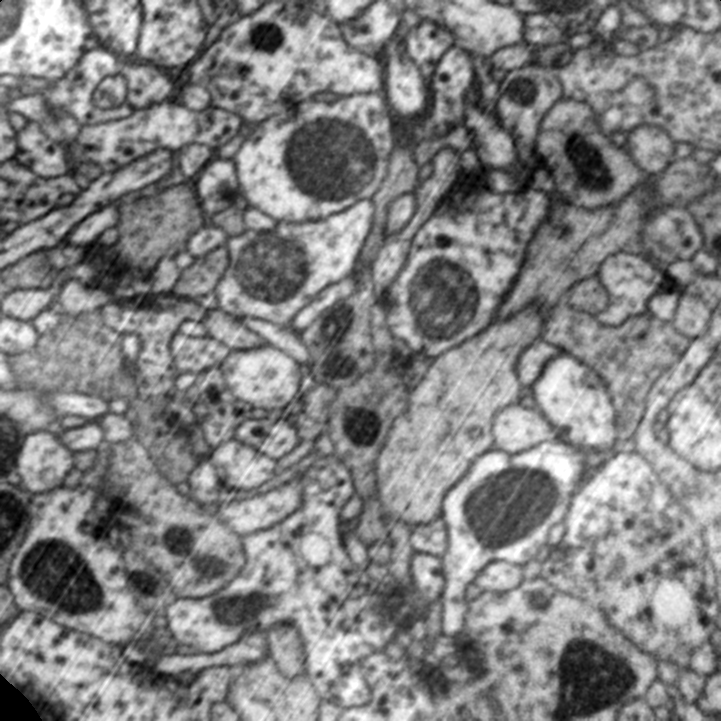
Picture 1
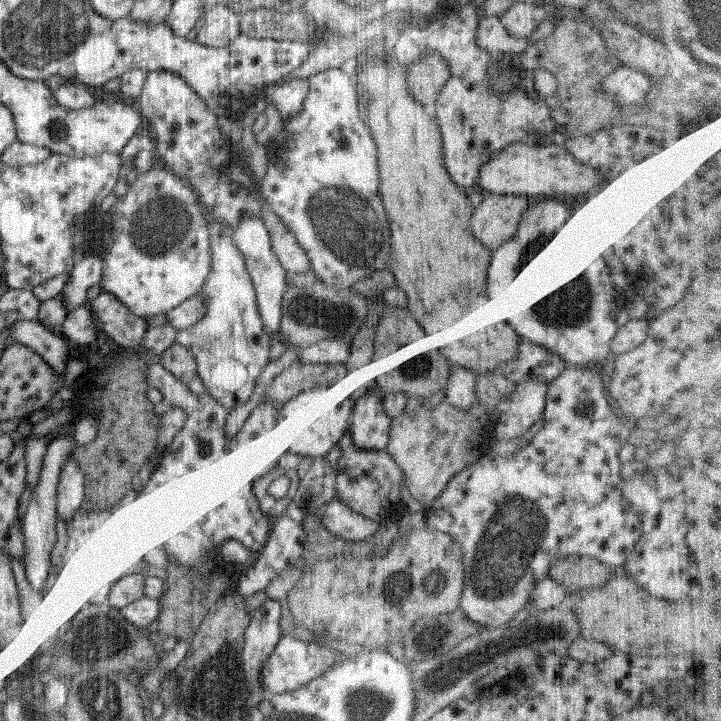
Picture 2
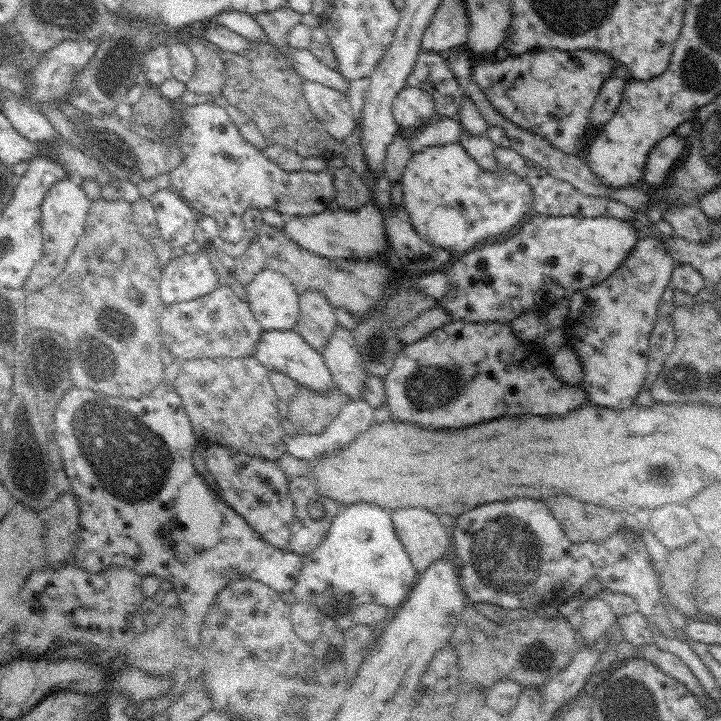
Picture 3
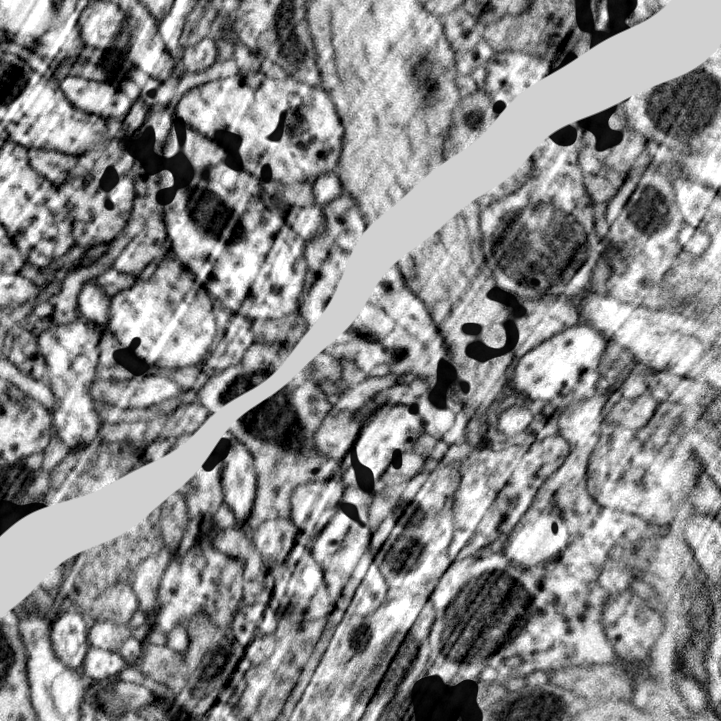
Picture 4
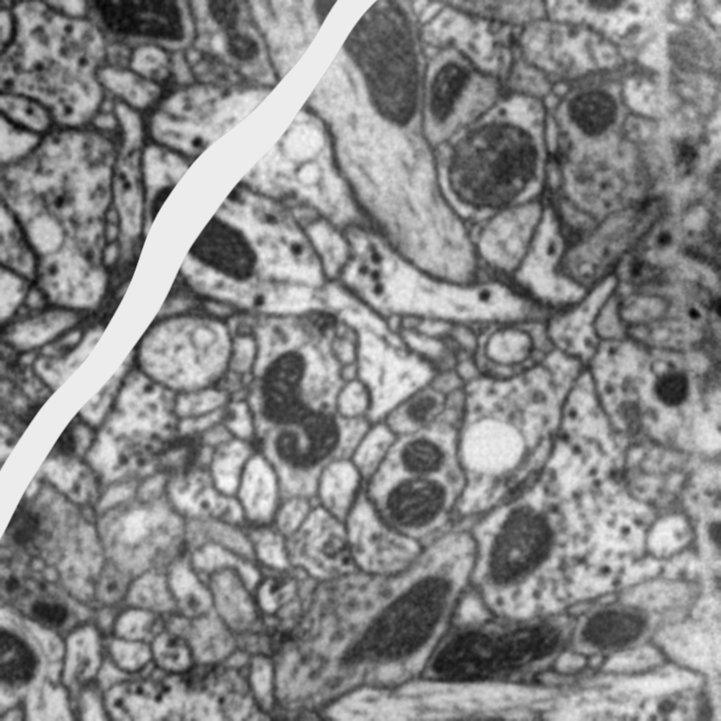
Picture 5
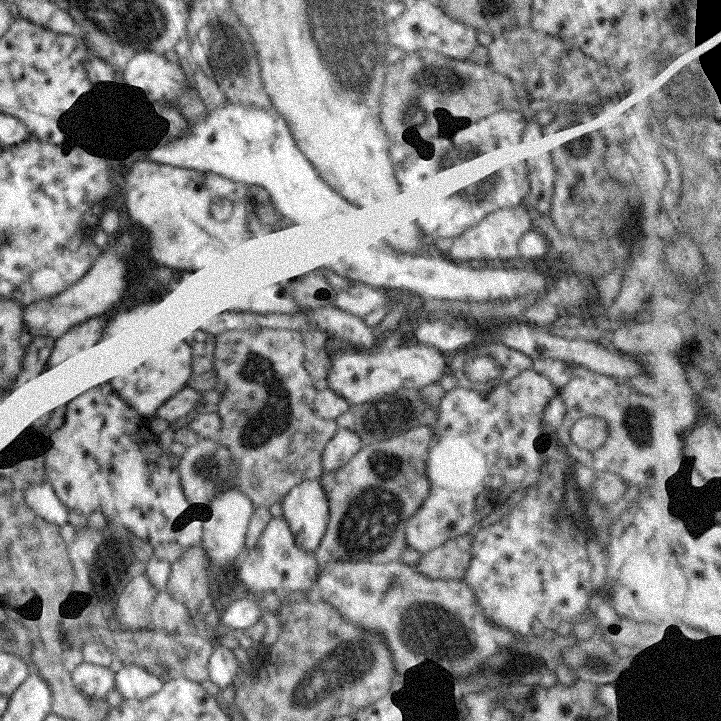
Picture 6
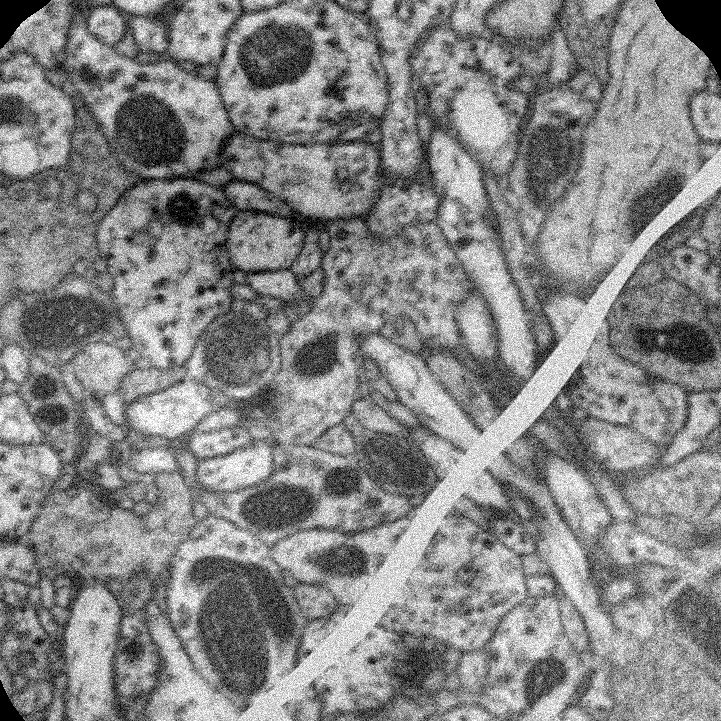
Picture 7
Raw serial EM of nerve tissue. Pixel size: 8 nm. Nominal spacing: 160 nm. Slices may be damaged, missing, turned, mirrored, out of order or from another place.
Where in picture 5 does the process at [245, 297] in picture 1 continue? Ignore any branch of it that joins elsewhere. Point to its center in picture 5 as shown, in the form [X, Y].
[259, 492]

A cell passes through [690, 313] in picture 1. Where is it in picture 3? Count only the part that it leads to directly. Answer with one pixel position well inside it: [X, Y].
[597, 618]

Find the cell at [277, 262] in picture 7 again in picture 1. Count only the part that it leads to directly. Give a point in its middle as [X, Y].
[316, 160]

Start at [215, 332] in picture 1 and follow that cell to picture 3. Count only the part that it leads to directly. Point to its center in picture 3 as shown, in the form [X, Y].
[315, 323]

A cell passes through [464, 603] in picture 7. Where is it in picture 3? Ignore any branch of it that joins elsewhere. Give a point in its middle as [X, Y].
[257, 488]

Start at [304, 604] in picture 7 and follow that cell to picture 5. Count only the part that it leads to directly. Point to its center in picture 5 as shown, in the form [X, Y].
[361, 630]

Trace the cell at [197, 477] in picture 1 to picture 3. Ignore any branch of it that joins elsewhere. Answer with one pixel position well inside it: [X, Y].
[191, 276]

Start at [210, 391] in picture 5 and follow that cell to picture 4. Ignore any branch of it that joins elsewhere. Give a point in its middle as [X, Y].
[143, 393]

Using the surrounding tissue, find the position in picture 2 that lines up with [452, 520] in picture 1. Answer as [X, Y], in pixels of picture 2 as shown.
[545, 351]

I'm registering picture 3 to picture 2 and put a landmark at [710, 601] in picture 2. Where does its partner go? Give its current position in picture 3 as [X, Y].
[15, 621]

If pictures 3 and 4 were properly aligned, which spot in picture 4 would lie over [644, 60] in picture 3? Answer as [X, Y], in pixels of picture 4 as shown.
[0, 132]

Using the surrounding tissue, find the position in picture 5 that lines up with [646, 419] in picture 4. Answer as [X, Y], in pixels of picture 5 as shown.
[640, 327]

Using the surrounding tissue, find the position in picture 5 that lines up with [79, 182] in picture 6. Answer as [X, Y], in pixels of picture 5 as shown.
[92, 177]

